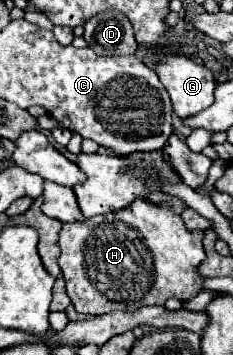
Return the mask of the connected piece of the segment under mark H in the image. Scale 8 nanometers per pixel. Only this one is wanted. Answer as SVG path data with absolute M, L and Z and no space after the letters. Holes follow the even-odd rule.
M142 197L120 211L64 223L58 237L62 249L58 263L66 279L66 293L74 309L84 315L102 315L116 309L136 311L144 305L164 305L170 297L188 301L202 289L204 281L196 271L206 259L202 237L204 231L188 231L170 207L158 207ZM102 223L124 223L128 227L98 227Z

